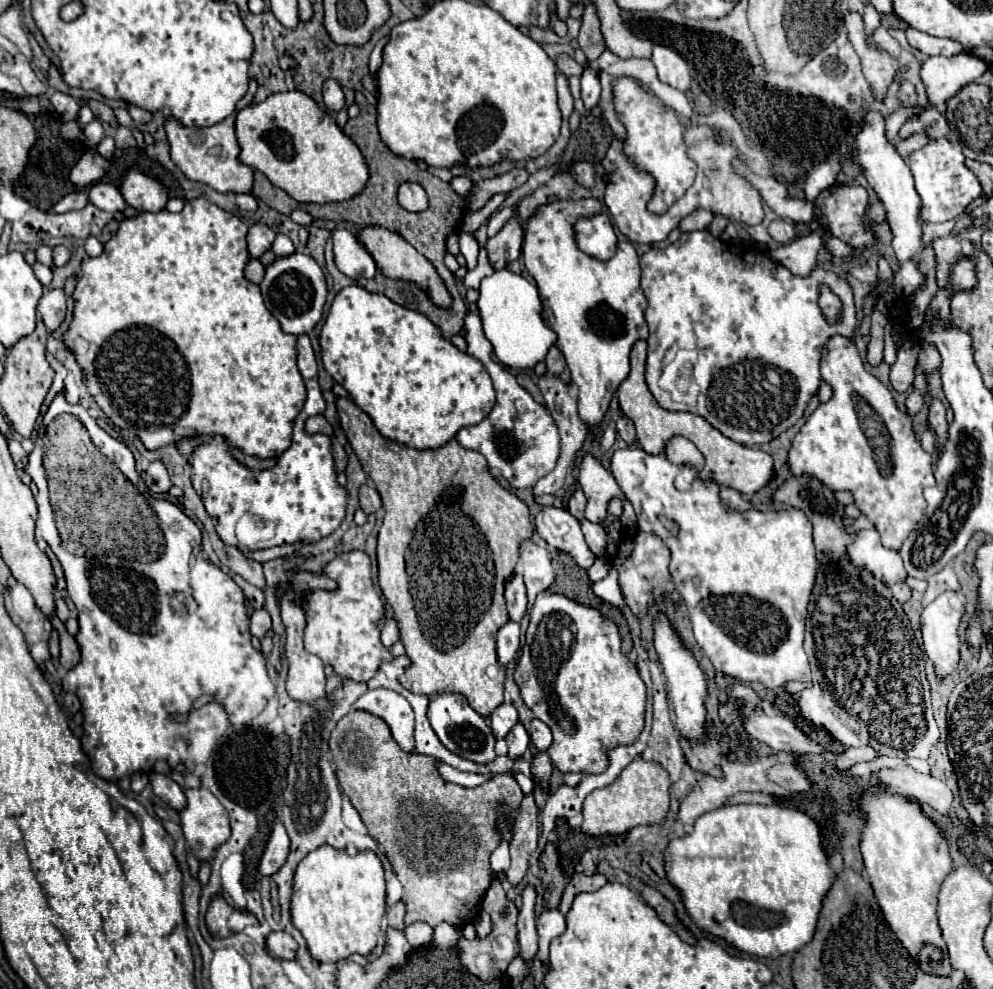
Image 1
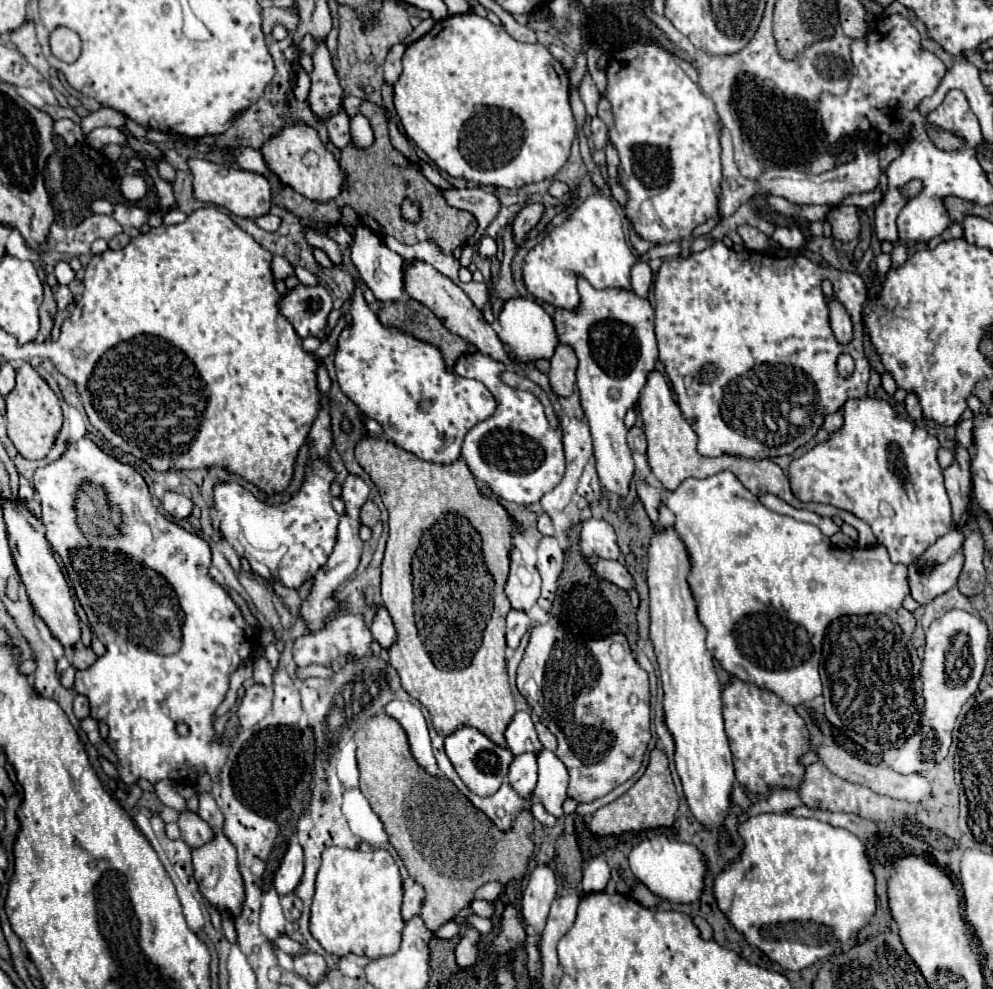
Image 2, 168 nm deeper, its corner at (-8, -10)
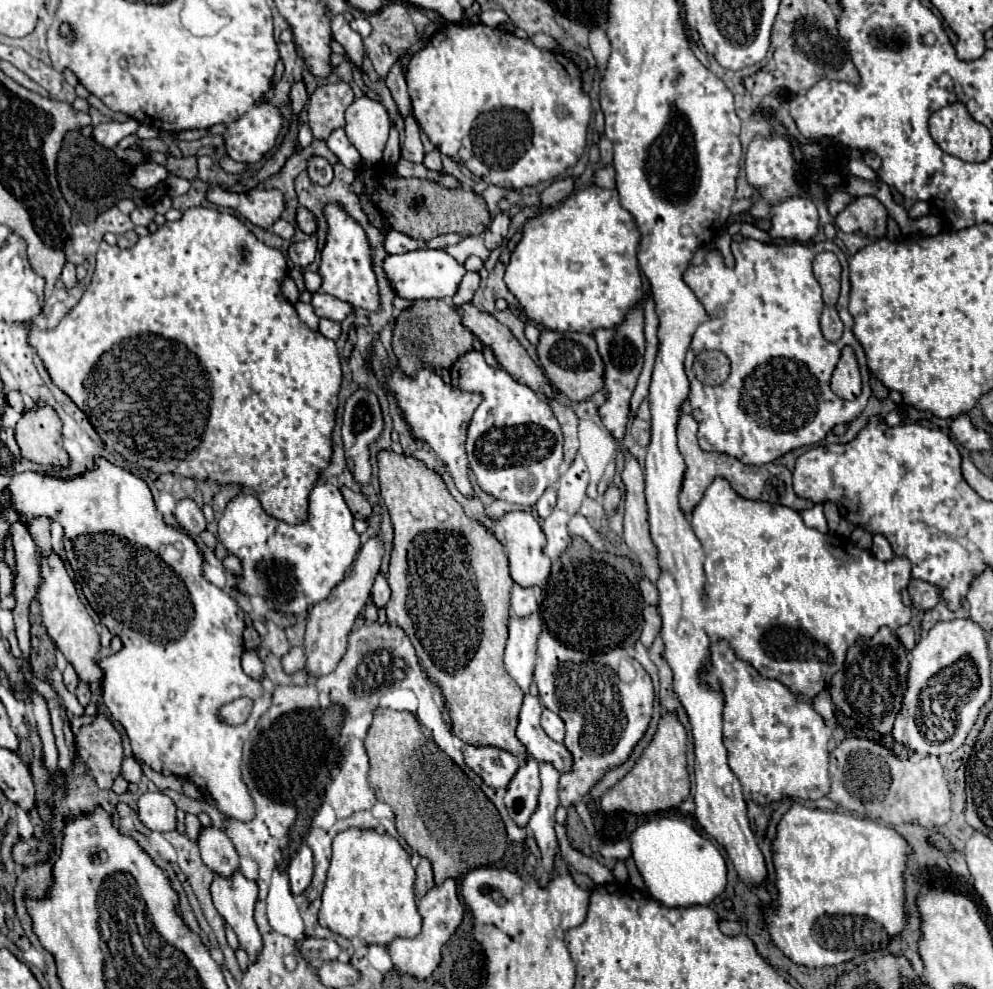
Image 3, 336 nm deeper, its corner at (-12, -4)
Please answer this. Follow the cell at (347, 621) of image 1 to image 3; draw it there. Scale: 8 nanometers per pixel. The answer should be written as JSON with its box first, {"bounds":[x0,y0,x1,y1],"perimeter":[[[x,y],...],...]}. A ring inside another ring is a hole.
{"bounds":[282,646,306,674],"perimeter":[[[300,646],[292,648],[292,650],[282,658],[282,664],[284,664],[284,670],[286,670],[288,674],[292,674],[292,672],[296,672],[296,670],[302,670],[302,668],[306,666],[306,654],[304,654],[304,650],[302,650]]]}

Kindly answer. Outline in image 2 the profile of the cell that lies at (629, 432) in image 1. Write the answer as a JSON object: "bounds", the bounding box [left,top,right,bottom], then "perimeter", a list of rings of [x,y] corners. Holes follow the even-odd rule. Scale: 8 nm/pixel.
{"bounds":[628,426,646,454],"perimeter":[[[632,426],[630,428],[630,432],[628,432],[628,446],[634,452],[646,454],[646,436],[644,436],[644,430],[642,428],[638,428],[638,426]]]}

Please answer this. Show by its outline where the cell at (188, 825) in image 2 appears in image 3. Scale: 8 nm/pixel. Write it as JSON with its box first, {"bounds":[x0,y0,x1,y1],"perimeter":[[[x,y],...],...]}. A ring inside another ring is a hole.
{"bounds":[198,824,238,876],"perimeter":[[[212,824],[202,828],[198,836],[198,848],[200,848],[204,864],[212,872],[220,876],[230,876],[238,870],[238,854],[234,850],[232,840],[226,836],[224,830]]]}

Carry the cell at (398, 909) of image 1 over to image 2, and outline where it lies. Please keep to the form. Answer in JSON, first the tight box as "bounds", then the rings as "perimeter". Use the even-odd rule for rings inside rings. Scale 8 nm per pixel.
{"bounds":[402,884,424,920],"perimeter":[[[414,884],[404,892],[404,904],[402,904],[402,916],[404,920],[410,920],[412,916],[420,914],[424,902],[424,888],[420,884]]]}

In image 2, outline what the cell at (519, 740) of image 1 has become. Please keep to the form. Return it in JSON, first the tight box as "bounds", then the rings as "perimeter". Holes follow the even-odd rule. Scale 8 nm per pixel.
{"bounds":[508,752,536,798],"perimeter":[[[526,752],[522,756],[516,756],[514,762],[510,764],[508,772],[508,782],[514,788],[514,792],[522,798],[530,798],[532,790],[536,786],[536,756],[532,752]]]}

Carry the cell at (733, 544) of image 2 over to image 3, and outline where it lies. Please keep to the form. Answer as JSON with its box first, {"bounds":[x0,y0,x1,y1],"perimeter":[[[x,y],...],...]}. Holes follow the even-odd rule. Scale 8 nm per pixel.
{"bounds":[692,478,912,702],"perimeter":[[[714,478],[714,482],[708,486],[702,500],[692,510],[692,528],[698,536],[698,540],[702,542],[702,548],[706,554],[706,564],[704,564],[706,592],[704,594],[708,600],[708,620],[710,620],[710,624],[704,626],[706,634],[710,636],[712,642],[726,640],[738,658],[742,658],[744,662],[750,662],[750,666],[754,666],[758,670],[758,674],[762,674],[764,678],[772,678],[772,680],[782,682],[794,694],[794,698],[798,698],[798,702],[812,702],[812,698],[818,692],[822,692],[822,688],[824,690],[828,688],[832,674],[844,666],[846,648],[852,646],[858,636],[870,638],[878,632],[880,626],[902,626],[910,620],[910,608],[906,608],[902,604],[902,598],[900,598],[900,592],[908,586],[908,582],[912,578],[908,558],[892,556],[892,560],[882,562],[870,550],[858,548],[858,546],[856,546],[856,554],[852,554],[850,550],[846,552],[844,542],[840,542],[840,548],[838,548],[838,540],[832,542],[834,538],[830,534],[822,534],[816,528],[808,528],[802,522],[800,512],[790,510],[788,506],[782,506],[782,504],[778,504],[778,508],[776,508],[776,504],[770,504],[770,502],[746,500],[730,486],[730,482],[726,482],[726,478]]]}

